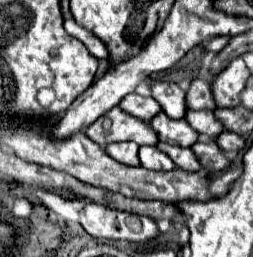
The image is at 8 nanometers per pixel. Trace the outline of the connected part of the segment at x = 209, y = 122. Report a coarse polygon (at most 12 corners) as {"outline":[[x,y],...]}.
{"outline":[[190,110],[186,120],[200,134],[216,138],[222,122],[210,110]]}

